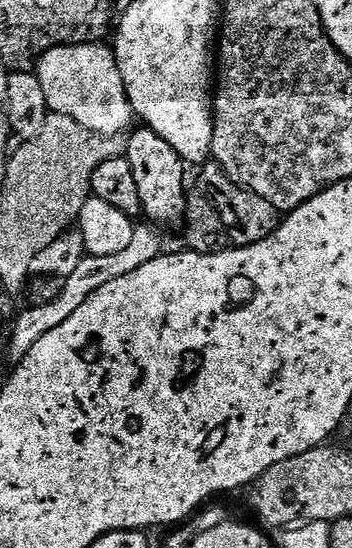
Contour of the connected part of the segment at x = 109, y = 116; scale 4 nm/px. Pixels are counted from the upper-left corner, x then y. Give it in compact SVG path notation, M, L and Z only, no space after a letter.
M94 42L47 50L36 61L35 75L49 112L67 114L67 118L75 118L75 122L87 130L117 138L134 127L135 117L129 95L125 93L114 49L105 46L104 43Z

